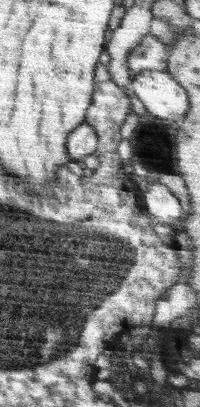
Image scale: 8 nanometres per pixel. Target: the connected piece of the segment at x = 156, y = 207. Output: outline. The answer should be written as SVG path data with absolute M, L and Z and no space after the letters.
M152 179L148 191L143 193L142 200L148 214L159 223L170 225L170 222L174 222L182 214L179 198L172 194L168 186Z

